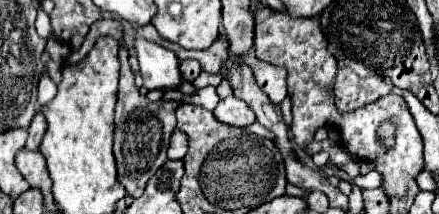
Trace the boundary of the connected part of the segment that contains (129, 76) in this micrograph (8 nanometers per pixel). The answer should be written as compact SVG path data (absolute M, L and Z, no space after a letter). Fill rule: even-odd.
M121 48L121 66L123 66L123 82L119 86L117 94L117 106L115 106L115 140L113 140L113 154L117 162L117 180L123 184L127 196L139 198L145 190L147 180L155 174L157 168L161 168L163 160L167 160L167 146L169 136L175 130L175 106L179 102L149 102L145 96L139 94L139 88L135 86L135 78L131 72L131 66L127 62L129 52ZM159 112L161 118L151 118Z

